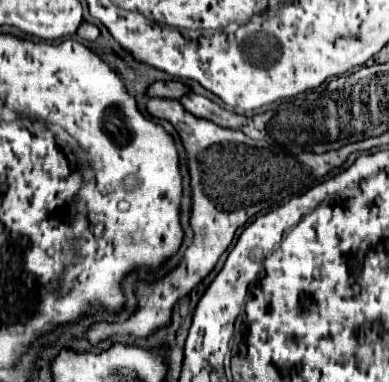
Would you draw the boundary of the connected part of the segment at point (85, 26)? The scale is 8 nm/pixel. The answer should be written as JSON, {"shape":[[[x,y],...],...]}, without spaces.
{"shape":[[[82,22],[82,26],[78,28],[78,36],[80,36],[82,40],[92,42],[92,40],[96,40],[96,38],[100,36],[100,30],[98,30],[98,26],[94,26],[94,24],[90,24],[90,22]]]}

